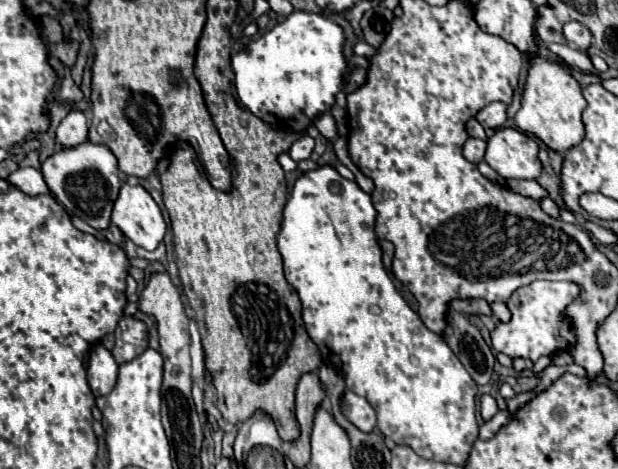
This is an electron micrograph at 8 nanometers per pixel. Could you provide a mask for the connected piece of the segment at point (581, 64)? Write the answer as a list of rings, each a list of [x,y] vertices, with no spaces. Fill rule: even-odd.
[[[550,45],[550,51],[552,51],[554,55],[560,55],[562,59],[566,59],[570,65],[574,65],[574,67],[578,67],[578,69],[582,69],[582,71],[590,71],[590,73],[594,73],[596,77],[600,77],[600,71],[594,69],[590,57],[588,57],[584,51],[574,49],[574,47],[570,47],[570,45]]]

